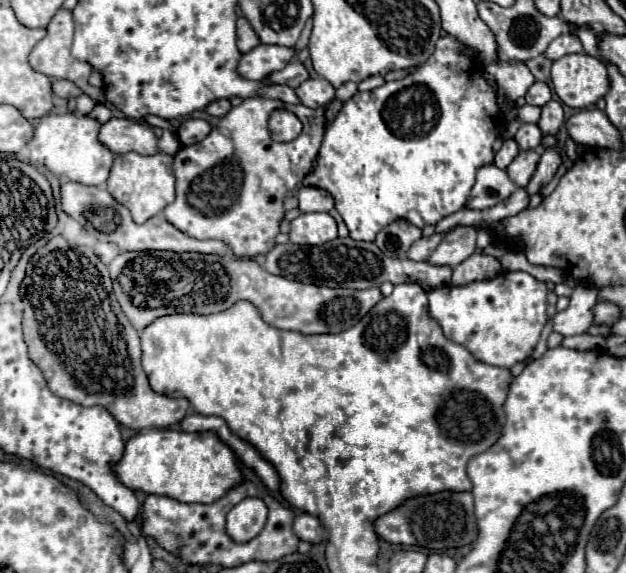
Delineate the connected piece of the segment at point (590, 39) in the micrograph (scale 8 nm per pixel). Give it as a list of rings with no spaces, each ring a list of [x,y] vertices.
[[[581,28],[581,30],[573,30],[573,32],[581,38],[583,48],[585,48],[587,54],[591,54],[591,56],[595,56],[595,58],[601,58],[601,56],[599,56],[599,48],[597,48],[597,36],[595,36],[591,30]]]

